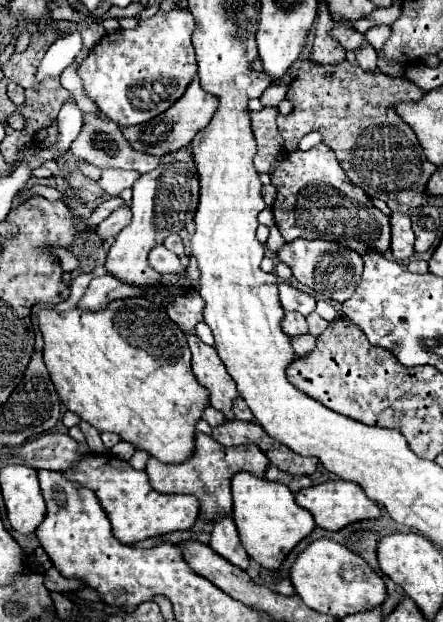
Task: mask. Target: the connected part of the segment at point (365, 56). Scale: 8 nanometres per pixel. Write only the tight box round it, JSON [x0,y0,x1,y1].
[356,43,378,71]

